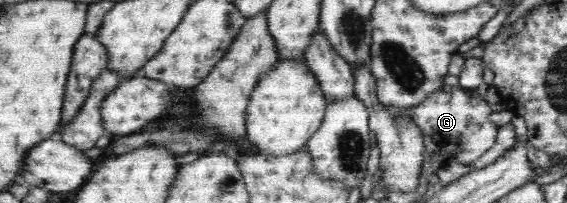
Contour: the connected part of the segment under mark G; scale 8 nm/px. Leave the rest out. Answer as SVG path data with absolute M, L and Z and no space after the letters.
M443 84L441 89L433 91L425 101L421 101L419 105L415 105L410 112L411 120L421 129L425 135L425 157L426 159L434 159L440 161L440 166L449 165L453 161L469 165L472 161L479 159L481 155L485 155L491 147L495 146L498 126L489 120L489 114L493 113L490 104L485 101L482 96L473 97L468 90L460 85Z

